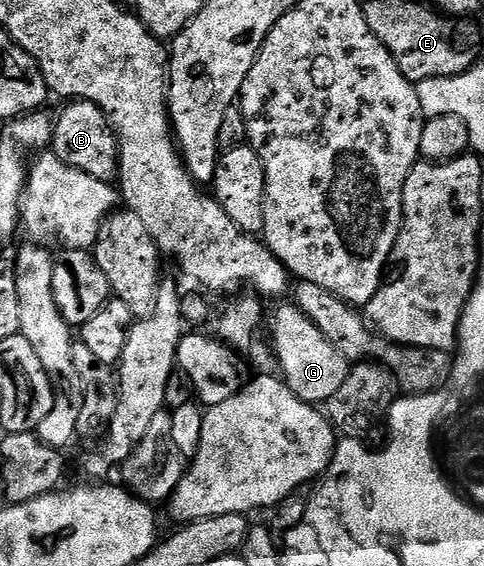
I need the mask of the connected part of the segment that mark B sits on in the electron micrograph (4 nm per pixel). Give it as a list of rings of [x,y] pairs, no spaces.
[[[75,100],[64,106],[53,121],[52,155],[75,170],[83,170],[83,174],[91,174],[91,178],[113,184],[117,180],[117,135],[109,127],[105,111],[86,100]]]

